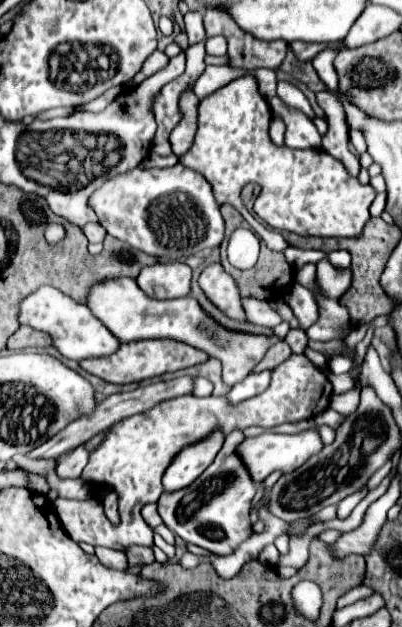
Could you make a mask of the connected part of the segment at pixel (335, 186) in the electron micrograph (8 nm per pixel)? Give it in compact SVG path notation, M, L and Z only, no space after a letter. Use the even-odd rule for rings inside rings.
M243 76L239 78L239 84L231 82L201 100L199 128L193 146L179 156L179 162L203 174L213 186L215 200L219 204L233 204L271 250L283 252L289 246L275 230L289 230L301 236L359 236L361 228L371 218L369 206L375 198L375 190L349 176L345 166L321 148L291 150L275 146L269 138L269 124L271 108L267 100L259 94L255 78ZM249 182L261 186L255 212L269 228L259 224L241 200L241 190Z

